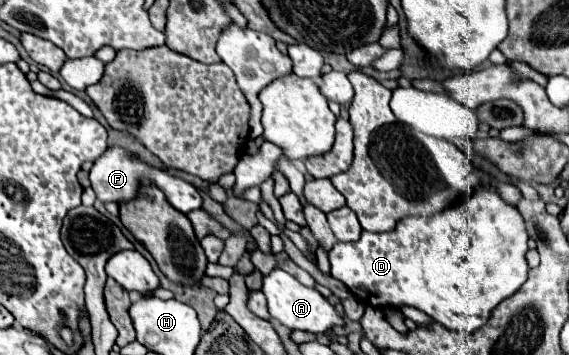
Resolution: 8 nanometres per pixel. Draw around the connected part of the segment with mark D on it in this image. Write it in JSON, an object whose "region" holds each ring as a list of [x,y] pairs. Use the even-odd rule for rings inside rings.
{"region":[[[478,185],[476,191],[468,197],[464,197],[460,203],[456,205],[450,205],[442,211],[438,211],[436,215],[430,215],[430,217],[404,217],[396,223],[396,227],[388,233],[370,233],[370,231],[362,231],[360,239],[358,241],[350,241],[350,243],[344,243],[344,241],[338,241],[332,251],[330,251],[330,275],[340,279],[358,299],[362,299],[364,303],[372,305],[372,307],[396,307],[400,309],[402,305],[412,305],[420,311],[424,311],[428,317],[432,317],[434,321],[442,323],[446,329],[452,329],[452,331],[458,331],[462,335],[470,335],[474,333],[476,329],[480,329],[488,317],[490,317],[490,311],[506,297],[510,297],[528,277],[528,265],[526,265],[526,251],[528,251],[528,231],[526,231],[526,223],[524,223],[524,217],[520,215],[520,211],[512,205],[508,205],[506,201],[500,199],[498,191],[494,185]]]}

